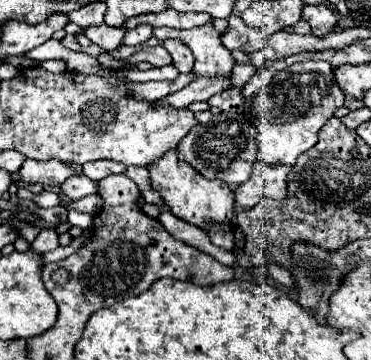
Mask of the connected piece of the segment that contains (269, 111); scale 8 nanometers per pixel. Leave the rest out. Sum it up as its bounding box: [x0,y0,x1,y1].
[245,61,345,165]

